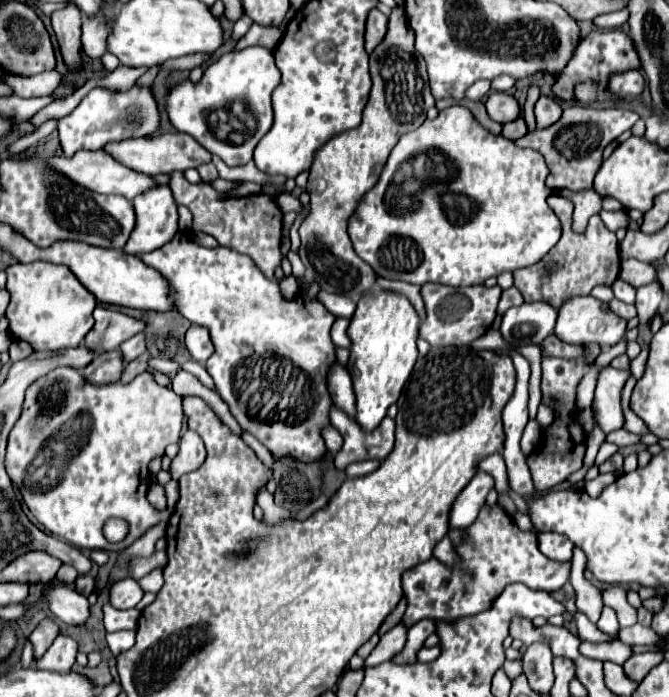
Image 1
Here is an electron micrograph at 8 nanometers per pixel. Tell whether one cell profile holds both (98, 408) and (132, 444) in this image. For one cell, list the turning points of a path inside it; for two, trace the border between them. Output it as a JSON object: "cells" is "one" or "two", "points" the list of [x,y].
{"cells":"one","points":[[113,427]]}

